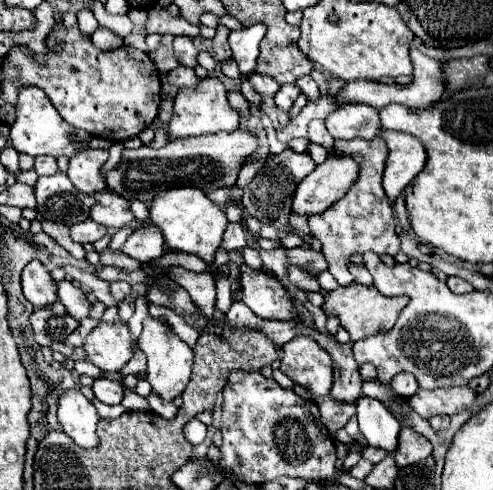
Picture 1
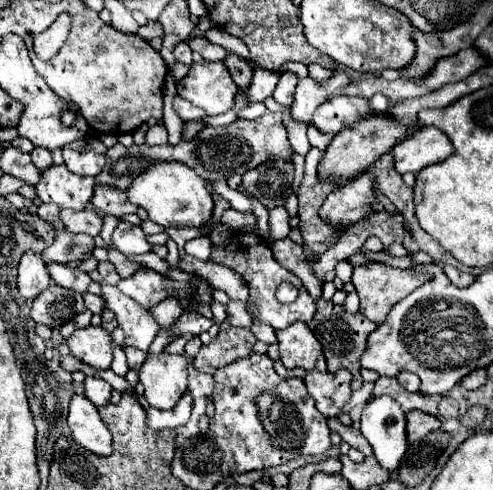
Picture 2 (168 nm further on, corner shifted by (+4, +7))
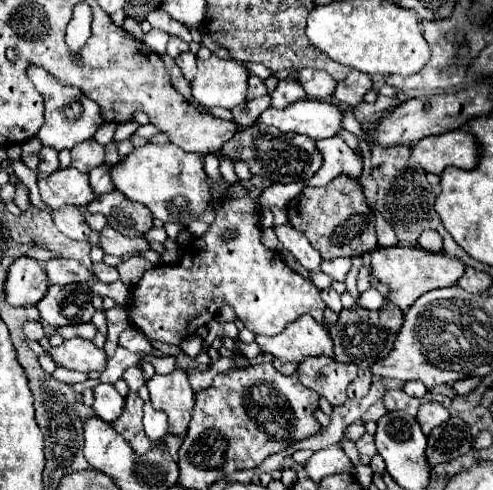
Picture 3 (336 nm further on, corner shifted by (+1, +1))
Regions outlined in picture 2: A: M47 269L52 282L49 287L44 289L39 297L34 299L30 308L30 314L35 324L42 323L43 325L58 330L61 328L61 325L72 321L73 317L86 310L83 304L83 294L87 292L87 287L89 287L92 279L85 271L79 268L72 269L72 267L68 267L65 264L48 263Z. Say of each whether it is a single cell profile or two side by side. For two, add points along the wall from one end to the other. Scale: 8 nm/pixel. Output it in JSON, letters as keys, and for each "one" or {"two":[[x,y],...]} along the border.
{"A":{"two":[[52,282],[54,281],[64,288],[72,289],[82,294]]}}

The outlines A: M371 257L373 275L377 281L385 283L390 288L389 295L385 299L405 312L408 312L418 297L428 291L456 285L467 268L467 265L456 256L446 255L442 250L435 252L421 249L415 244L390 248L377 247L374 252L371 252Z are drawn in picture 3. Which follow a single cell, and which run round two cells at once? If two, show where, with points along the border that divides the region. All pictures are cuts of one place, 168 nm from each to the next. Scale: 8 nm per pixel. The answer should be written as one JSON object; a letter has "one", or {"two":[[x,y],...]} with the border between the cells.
{"A":"one"}

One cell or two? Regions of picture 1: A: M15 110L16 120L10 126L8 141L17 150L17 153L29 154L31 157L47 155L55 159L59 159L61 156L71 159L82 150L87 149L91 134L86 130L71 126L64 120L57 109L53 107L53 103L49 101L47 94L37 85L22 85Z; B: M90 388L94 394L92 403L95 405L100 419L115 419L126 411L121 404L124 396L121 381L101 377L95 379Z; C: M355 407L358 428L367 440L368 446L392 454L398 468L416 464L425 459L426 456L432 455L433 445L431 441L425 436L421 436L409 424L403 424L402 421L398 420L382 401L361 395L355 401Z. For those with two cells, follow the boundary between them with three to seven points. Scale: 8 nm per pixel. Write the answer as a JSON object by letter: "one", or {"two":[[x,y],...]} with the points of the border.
{"A":"one","B":{"two":[[94,399],[105,404],[120,404]]},"C":{"two":[[403,424],[397,437],[397,447],[391,453]]}}

